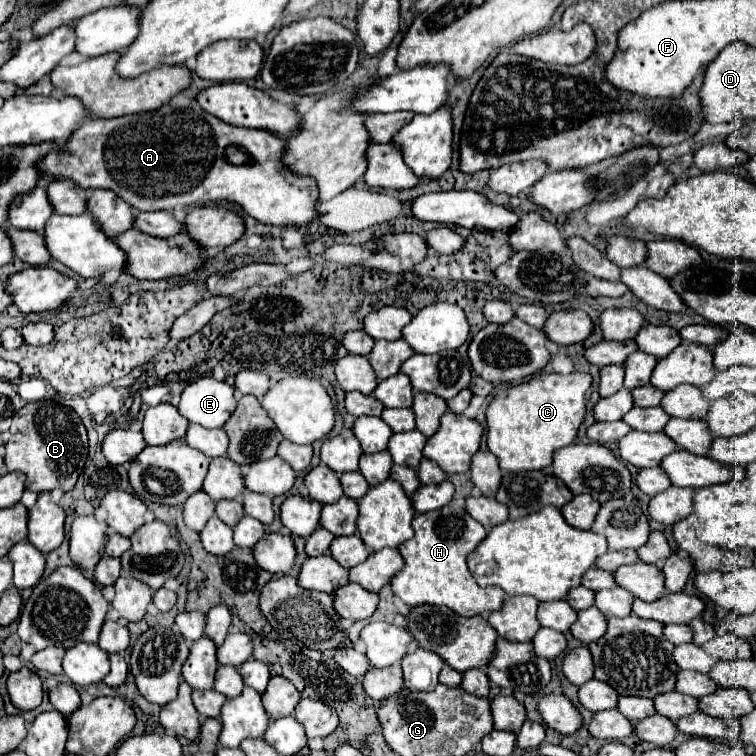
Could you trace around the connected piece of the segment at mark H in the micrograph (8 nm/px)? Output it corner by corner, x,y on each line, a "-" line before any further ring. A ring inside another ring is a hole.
445,506
433,512
415,514
413,530
415,536
397,548
405,560
405,568
401,568
401,572
391,580
393,592
405,604
439,604
453,608
459,616
485,616
487,612
501,608
503,590
497,586
481,588
465,564
467,554
487,534
477,520
473,520
463,508

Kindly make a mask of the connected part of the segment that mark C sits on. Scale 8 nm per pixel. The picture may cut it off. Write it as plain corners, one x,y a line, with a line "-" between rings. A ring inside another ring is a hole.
535,374
531,380
515,384
505,396
495,396
487,408
487,448
499,458
505,472
545,470
551,466
555,450
573,444
585,416
585,392
591,376
571,374

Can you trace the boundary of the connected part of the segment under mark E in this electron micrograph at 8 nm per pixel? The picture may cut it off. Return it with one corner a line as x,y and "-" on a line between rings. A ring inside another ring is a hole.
203,376
189,384
177,406
179,414
203,428
221,428
237,406
235,388
213,376

